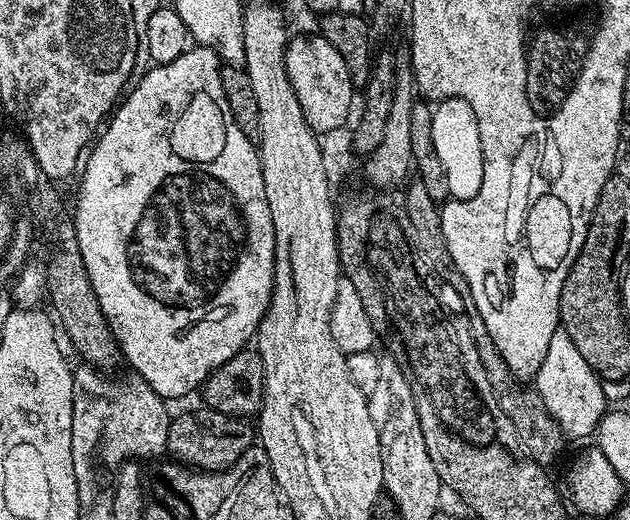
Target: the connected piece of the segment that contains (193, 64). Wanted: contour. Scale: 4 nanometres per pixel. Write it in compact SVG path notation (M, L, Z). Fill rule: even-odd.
M194 46L176 58L176 62L154 64L149 72L137 77L138 85L134 89L131 87L121 103L113 109L108 123L101 129L96 143L89 149L81 165L82 181L78 184L78 201L74 204L74 212L72 208L74 238L80 246L80 258L84 258L84 270L88 270L92 290L96 290L100 310L104 310L104 318L110 323L121 355L125 363L127 360L134 367L131 369L142 376L144 382L148 382L152 390L156 390L156 394L167 402L188 395L193 388L194 391L201 389L215 368L228 362L228 358L249 345L246 344L249 340L251 343L255 339L274 289L276 238L272 226L272 210L268 210L268 194L264 194L262 159L258 157L255 141L244 135L232 118L224 86L220 86L221 73L219 57L206 56L206 48Z

